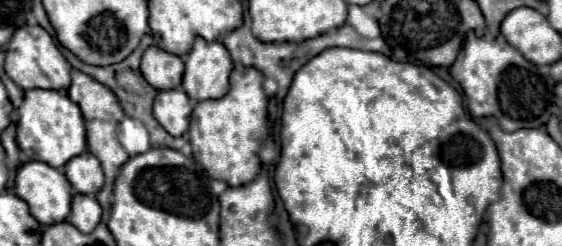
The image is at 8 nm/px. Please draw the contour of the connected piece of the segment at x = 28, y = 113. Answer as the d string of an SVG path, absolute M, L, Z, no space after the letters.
M47 89L25 91L25 99L19 107L17 143L31 159L43 161L51 167L63 167L71 157L81 155L87 149L85 121L79 105L75 105L61 91L47 91Z

